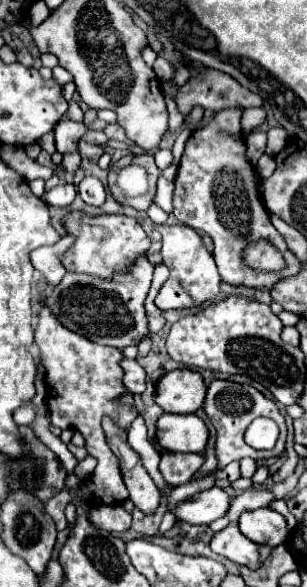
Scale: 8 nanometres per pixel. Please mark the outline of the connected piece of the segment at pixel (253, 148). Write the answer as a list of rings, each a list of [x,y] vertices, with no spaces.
[[[253,131],[246,140],[246,155],[253,165],[257,165],[257,161],[265,153],[267,143],[267,135],[264,132]]]

